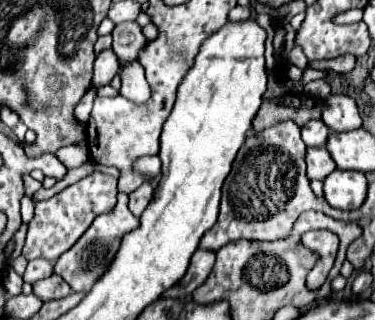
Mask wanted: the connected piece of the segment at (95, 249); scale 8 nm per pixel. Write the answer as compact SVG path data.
M119 193L117 195L116 207L112 209L110 217L96 217L94 223L90 225L90 229L78 239L78 243L66 251L56 263L54 263L54 271L72 287L74 293L88 293L90 287L96 283L96 279L108 269L108 265L112 263L118 247L120 247L120 239L138 227L138 219L132 217L130 209L128 209L128 195Z

